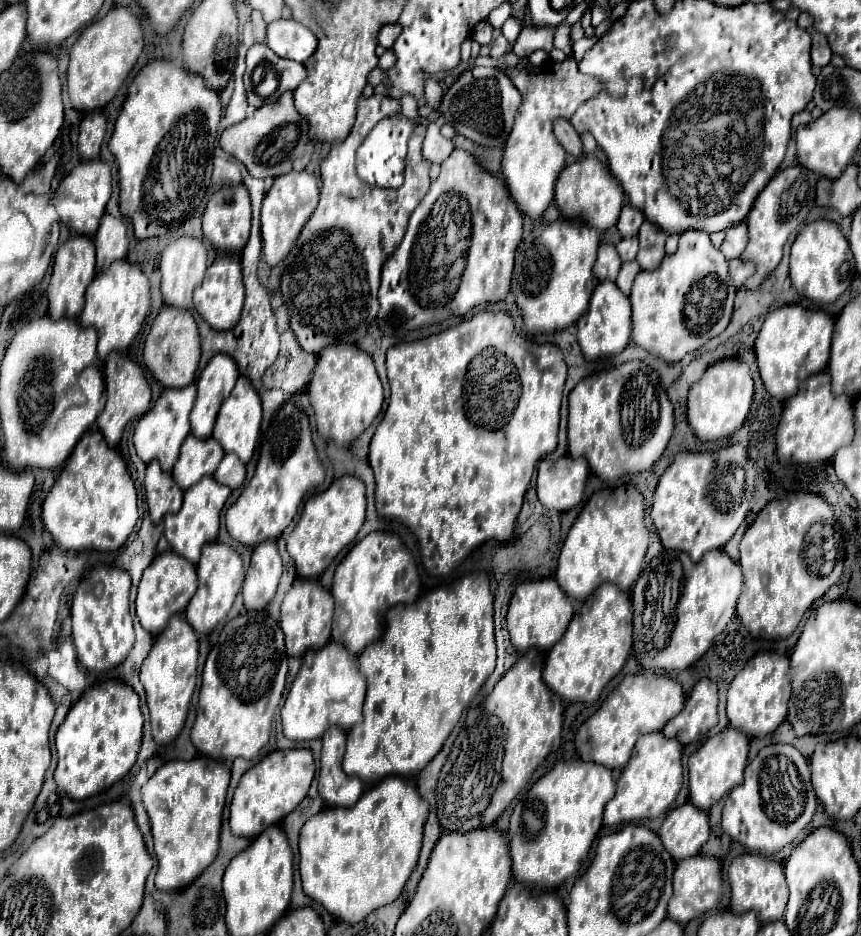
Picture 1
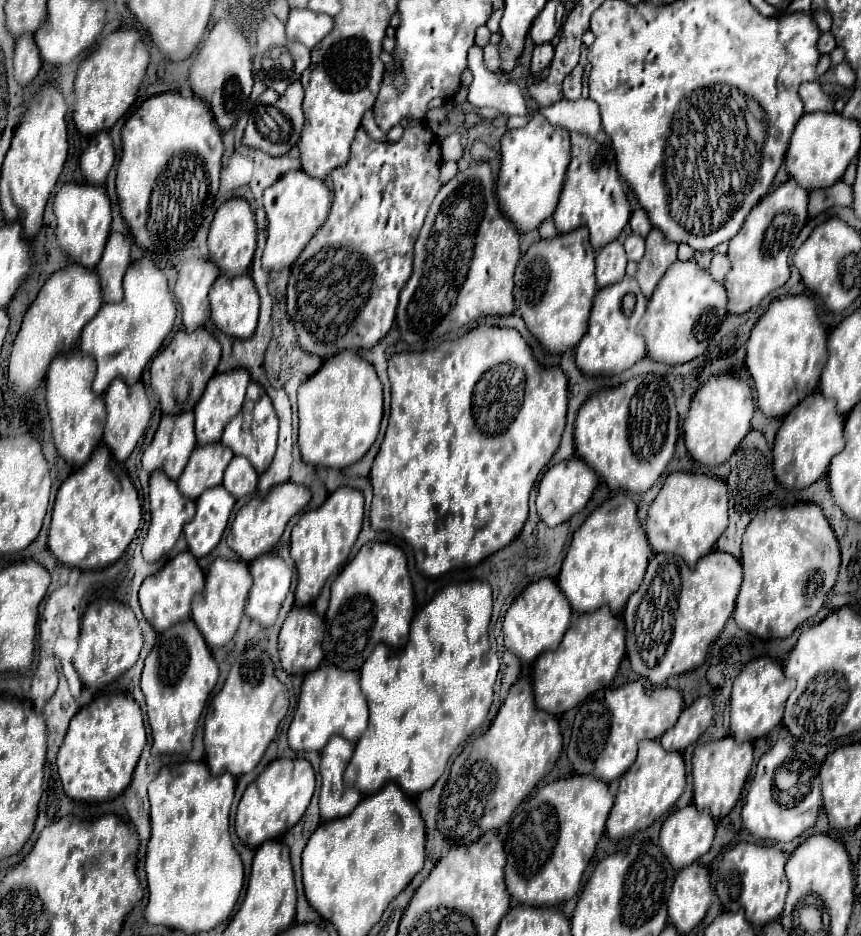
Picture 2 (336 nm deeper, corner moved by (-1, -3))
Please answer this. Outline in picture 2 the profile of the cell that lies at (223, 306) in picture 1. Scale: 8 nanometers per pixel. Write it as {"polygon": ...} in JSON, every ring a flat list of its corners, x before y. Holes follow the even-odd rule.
{"polygon":[[220,274,210,294,210,318,232,338,250,338,258,320,258,292,248,274,228,278]]}

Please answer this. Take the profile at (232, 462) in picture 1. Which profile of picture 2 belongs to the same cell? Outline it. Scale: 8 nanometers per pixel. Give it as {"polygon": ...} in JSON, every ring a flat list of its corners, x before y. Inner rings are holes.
{"polygon":[[236,456,230,462,230,468,226,468,226,476,224,476,222,486,230,494,234,494,236,498,242,498,242,496,252,494,256,490,256,482,258,482,258,474,252,468,252,464,246,458]]}

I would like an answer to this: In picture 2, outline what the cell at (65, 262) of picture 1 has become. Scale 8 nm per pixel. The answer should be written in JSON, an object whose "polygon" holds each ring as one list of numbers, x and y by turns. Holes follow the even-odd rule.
{"polygon":[[68,264,54,272,42,286,38,298,28,308,22,328,14,340,10,354,10,384,18,394,32,394,44,380,46,368,56,354,72,350,80,338,84,324,102,306,102,288,98,272,94,268,82,268,80,264]]}

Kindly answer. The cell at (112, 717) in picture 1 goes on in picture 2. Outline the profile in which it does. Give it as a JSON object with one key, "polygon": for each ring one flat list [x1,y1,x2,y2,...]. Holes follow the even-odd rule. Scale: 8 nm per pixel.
{"polygon":[[112,692,92,700,70,720,70,728,58,752,56,764,66,796,82,802,114,800,130,784,144,744,146,730,142,710,130,694]]}

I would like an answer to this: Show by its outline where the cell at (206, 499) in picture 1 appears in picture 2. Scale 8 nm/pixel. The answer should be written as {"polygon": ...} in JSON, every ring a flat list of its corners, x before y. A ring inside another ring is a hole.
{"polygon":[[224,486,210,488,196,500,196,516,184,526,188,550,196,558,210,554,218,546,234,502,236,498]]}

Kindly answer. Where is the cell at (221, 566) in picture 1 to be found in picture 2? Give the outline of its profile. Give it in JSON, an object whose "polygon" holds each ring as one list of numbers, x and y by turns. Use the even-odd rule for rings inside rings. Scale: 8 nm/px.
{"polygon":[[216,558,206,572,206,588,192,600,192,620,196,618,196,628,206,636,210,648,220,648,232,640,238,630,240,618,244,614,244,604,252,586,252,576,248,564,242,560]]}

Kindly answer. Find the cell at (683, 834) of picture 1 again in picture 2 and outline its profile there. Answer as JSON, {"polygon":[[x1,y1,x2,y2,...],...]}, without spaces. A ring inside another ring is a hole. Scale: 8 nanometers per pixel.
{"polygon":[[694,804,672,812,660,830,660,848,676,870,706,854,712,840,714,818,708,812,698,812]]}

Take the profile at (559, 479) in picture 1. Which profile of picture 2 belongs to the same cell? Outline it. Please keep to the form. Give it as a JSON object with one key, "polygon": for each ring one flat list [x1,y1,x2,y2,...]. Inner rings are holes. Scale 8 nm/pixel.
{"polygon":[[570,458,570,460,564,460,564,462,558,462,554,464,540,480,540,486,538,486,538,496,536,496,536,510,538,510,538,516,540,520,546,524,546,526,558,526,558,524,564,524,572,514,580,512,586,502,590,500,594,488,598,484,598,476,596,472,586,464,582,462,580,458]]}

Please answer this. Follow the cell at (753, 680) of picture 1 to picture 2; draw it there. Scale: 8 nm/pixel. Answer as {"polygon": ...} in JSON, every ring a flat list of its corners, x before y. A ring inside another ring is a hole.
{"polygon":[[756,658,746,664,746,668,736,676,732,698,730,698,730,732,738,742,756,740,766,736,776,724,780,724,784,714,784,704,790,692,794,690,794,682,784,676,782,664,774,658]]}

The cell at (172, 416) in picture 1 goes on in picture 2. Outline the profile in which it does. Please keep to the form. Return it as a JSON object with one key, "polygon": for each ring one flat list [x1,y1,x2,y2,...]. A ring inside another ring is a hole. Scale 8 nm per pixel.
{"polygon":[[192,412,164,414,154,440,142,456,142,466,146,472,164,470,170,480,178,480,194,446,196,436]]}

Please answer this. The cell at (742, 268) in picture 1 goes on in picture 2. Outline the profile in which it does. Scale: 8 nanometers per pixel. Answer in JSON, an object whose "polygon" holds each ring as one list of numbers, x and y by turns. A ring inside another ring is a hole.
{"polygon":[[716,254,716,256,714,256,714,260,712,260,712,266,710,266,710,274,712,274,712,278,714,278,714,280,724,282,726,274,730,272,730,268,732,268,732,264,730,264,728,256]]}

